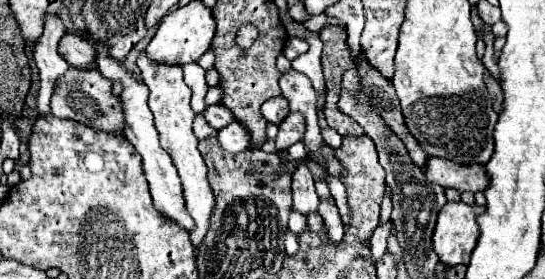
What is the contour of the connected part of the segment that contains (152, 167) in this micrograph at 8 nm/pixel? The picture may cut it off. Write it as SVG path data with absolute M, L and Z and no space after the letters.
M95 42L95 52L97 52L97 68L99 72L109 78L111 82L119 80L123 82L123 92L121 92L121 102L123 102L123 110L125 110L125 138L135 146L135 150L141 154L143 158L143 172L147 176L147 182L149 182L149 188L151 188L151 198L153 198L153 204L155 208L173 224L189 230L193 228L193 218L189 216L187 212L187 206L185 206L185 198L183 198L183 192L181 192L181 180L177 176L177 168L173 168L173 160L169 160L169 154L161 148L159 144L159 132L155 128L155 122L153 122L153 114L149 110L149 88L145 88L145 84L139 84L131 78L131 74L121 68L117 64L117 60L113 60L107 52L107 46L103 42Z

